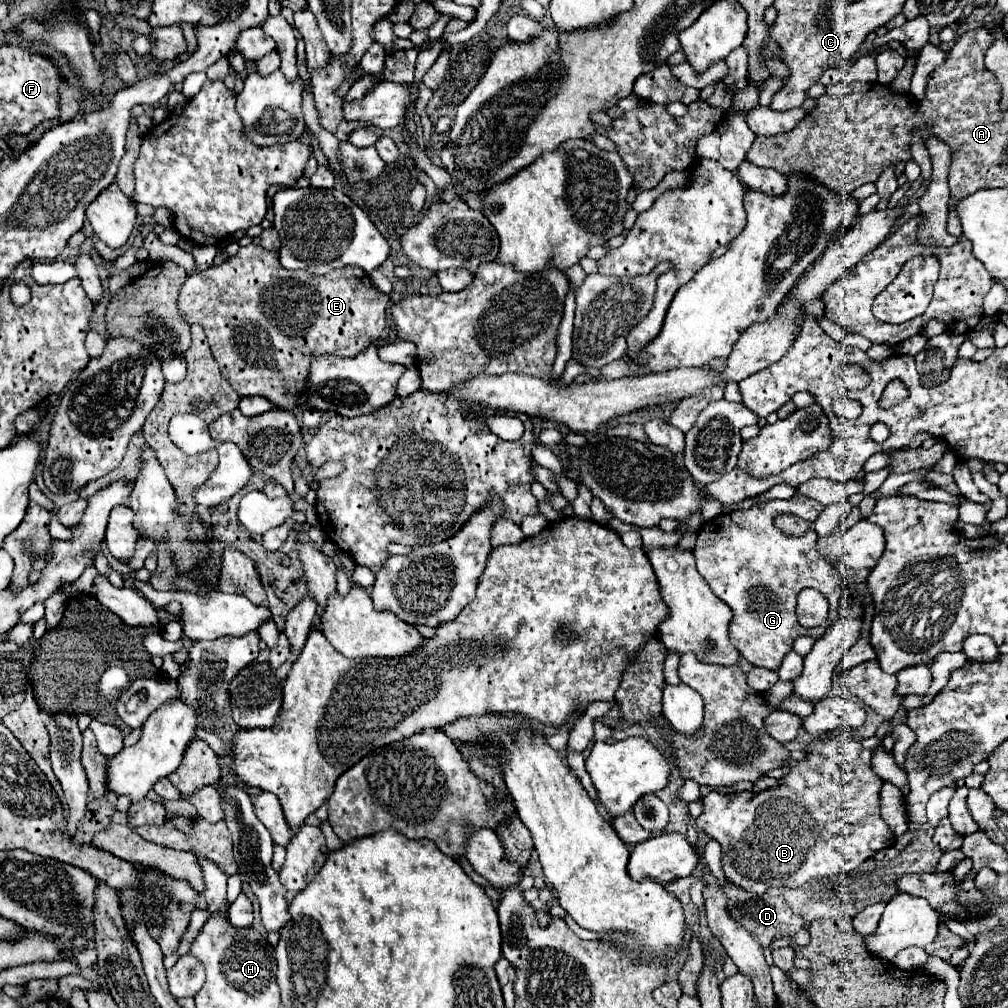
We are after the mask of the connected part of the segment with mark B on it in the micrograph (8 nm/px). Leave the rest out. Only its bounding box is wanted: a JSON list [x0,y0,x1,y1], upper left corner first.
[695,732,895,894]

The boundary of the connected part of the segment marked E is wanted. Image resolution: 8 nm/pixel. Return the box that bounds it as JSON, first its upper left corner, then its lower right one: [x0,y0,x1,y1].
[177,244,389,408]

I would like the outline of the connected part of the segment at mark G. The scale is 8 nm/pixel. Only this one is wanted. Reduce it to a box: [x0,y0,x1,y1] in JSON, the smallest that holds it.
[693,492,841,670]

